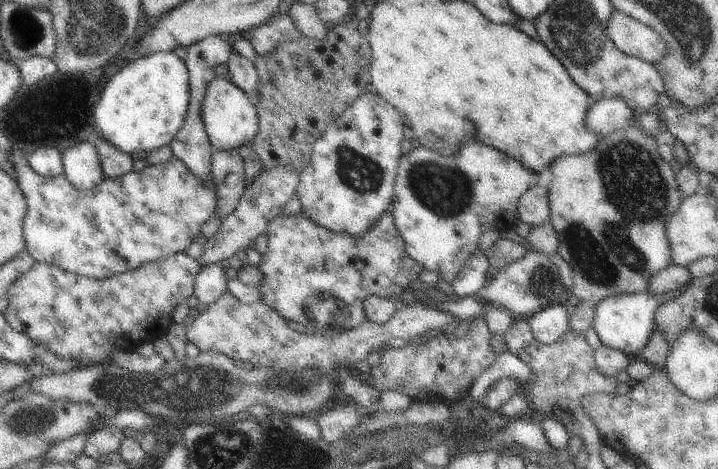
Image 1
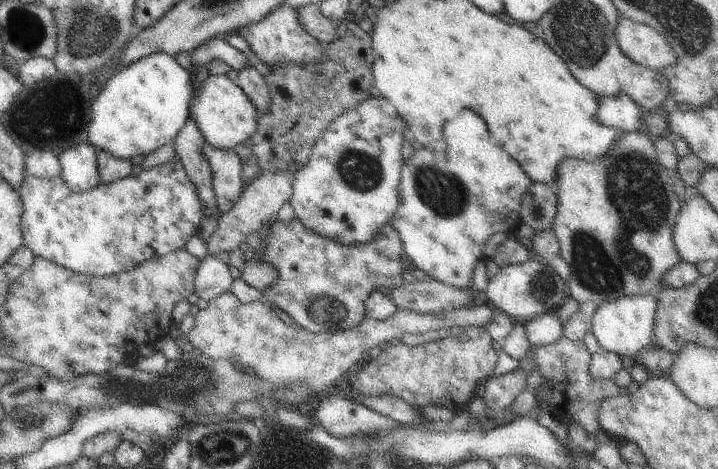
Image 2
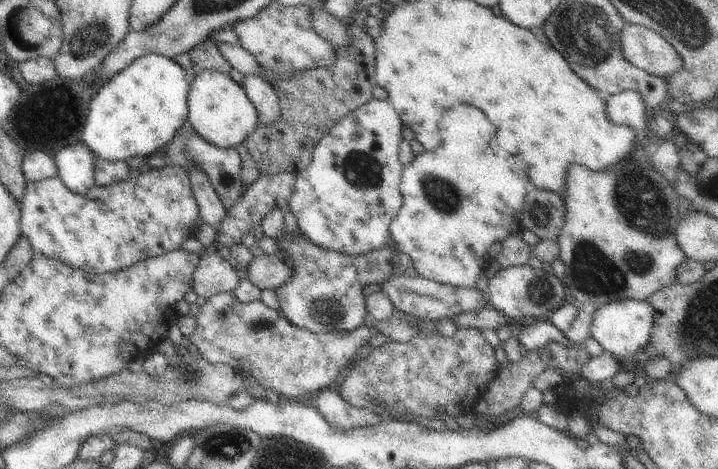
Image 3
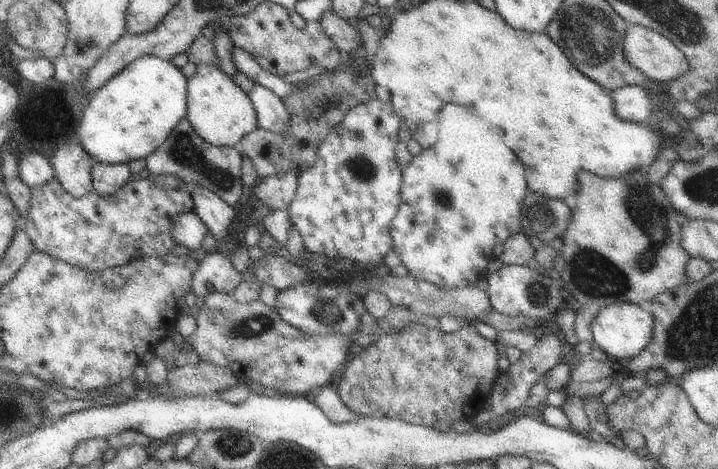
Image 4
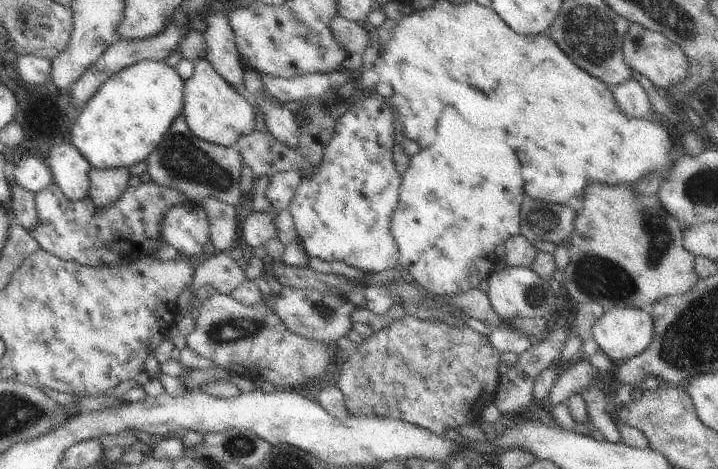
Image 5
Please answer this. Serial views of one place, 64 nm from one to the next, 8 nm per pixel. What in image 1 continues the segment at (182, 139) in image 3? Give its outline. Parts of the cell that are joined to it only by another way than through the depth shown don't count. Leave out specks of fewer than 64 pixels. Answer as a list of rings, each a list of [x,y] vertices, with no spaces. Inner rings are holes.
[[[237,149],[211,152],[211,174],[217,186],[217,211],[215,217],[224,220],[234,212],[244,189],[247,187],[243,160]]]

